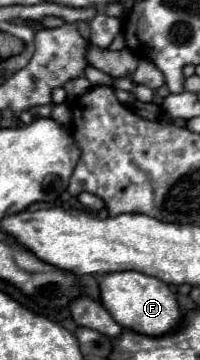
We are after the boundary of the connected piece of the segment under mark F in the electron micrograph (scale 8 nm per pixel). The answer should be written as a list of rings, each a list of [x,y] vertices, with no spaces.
[[[133,270],[107,274],[101,280],[101,298],[103,298],[103,306],[115,318],[115,322],[137,334],[163,336],[163,334],[179,330],[183,326],[183,312],[179,308],[175,294],[169,290],[169,286],[165,282],[161,282],[153,276],[133,272]]]

